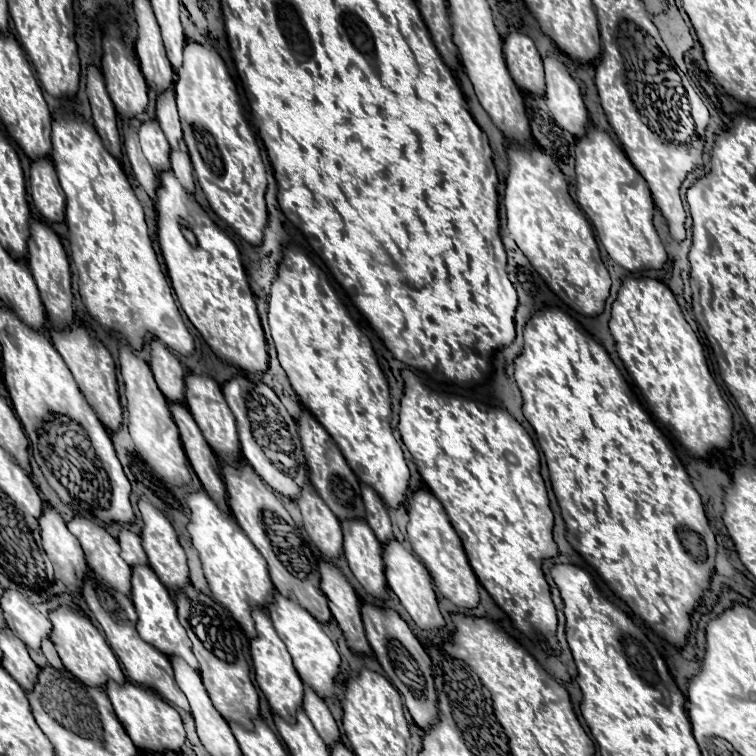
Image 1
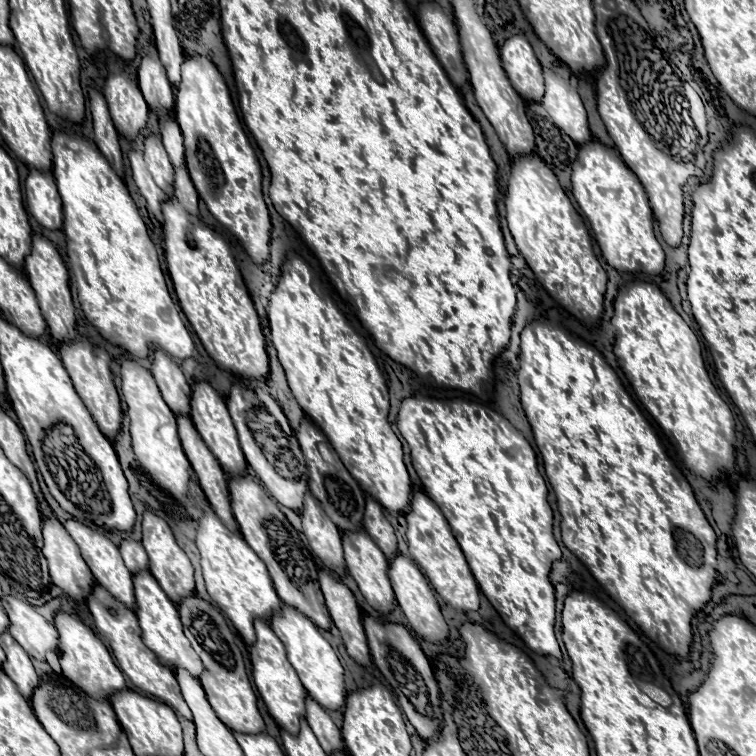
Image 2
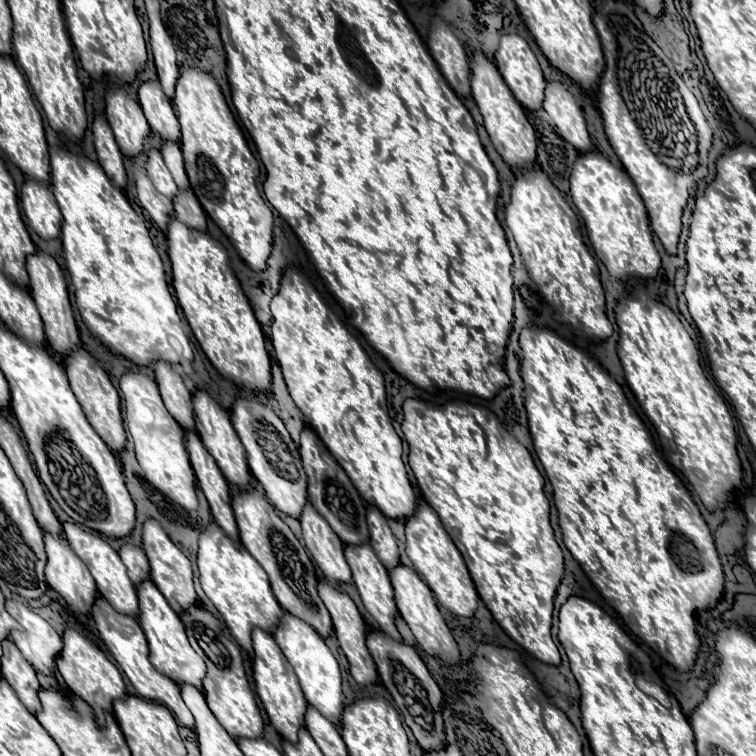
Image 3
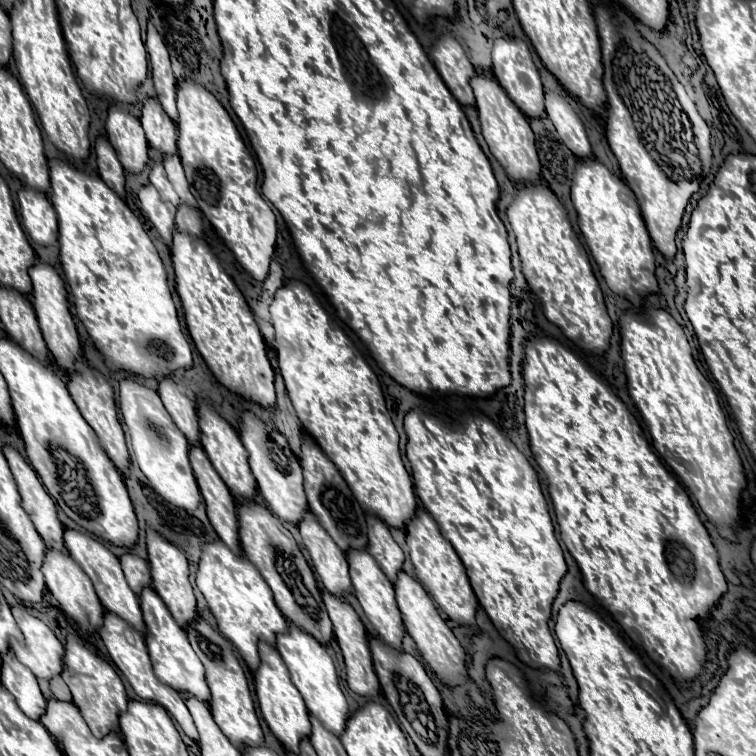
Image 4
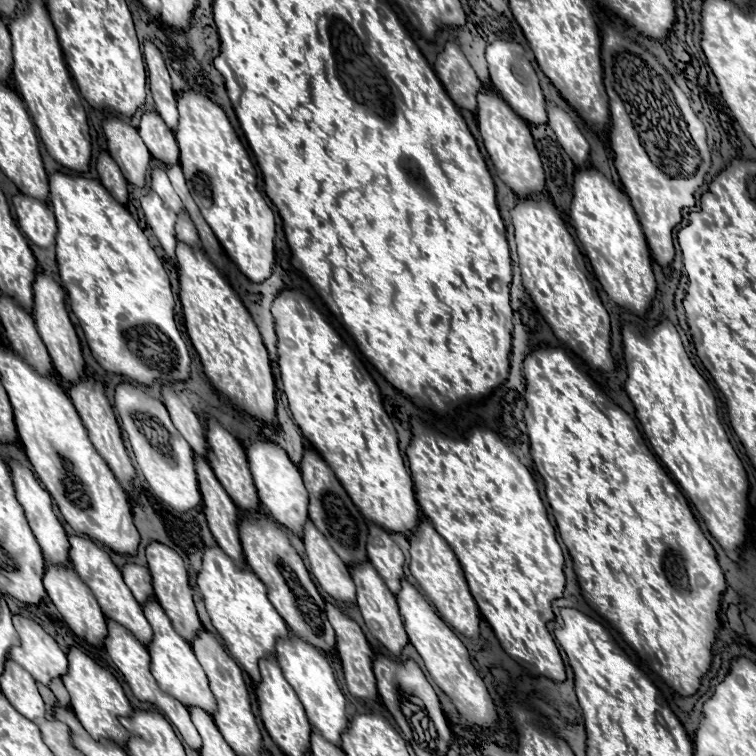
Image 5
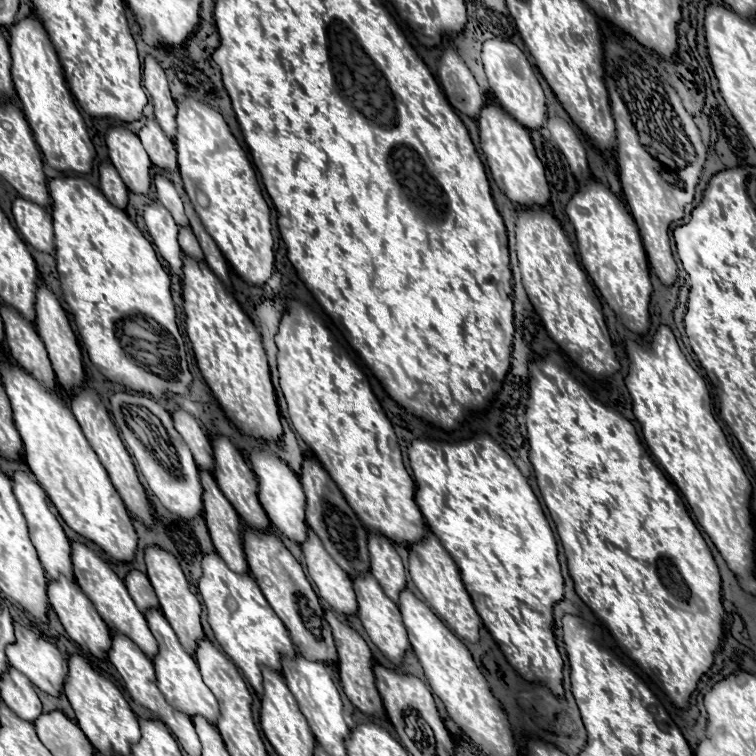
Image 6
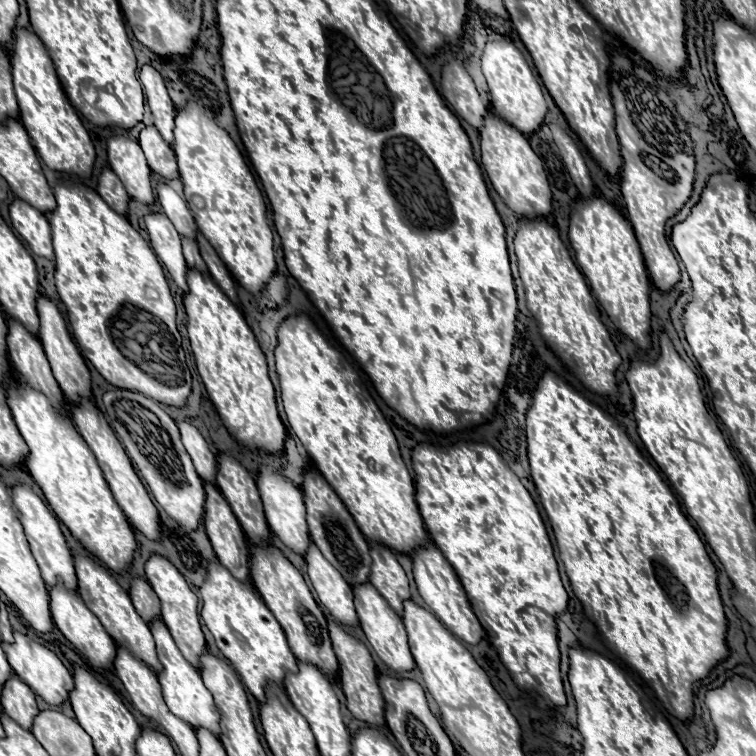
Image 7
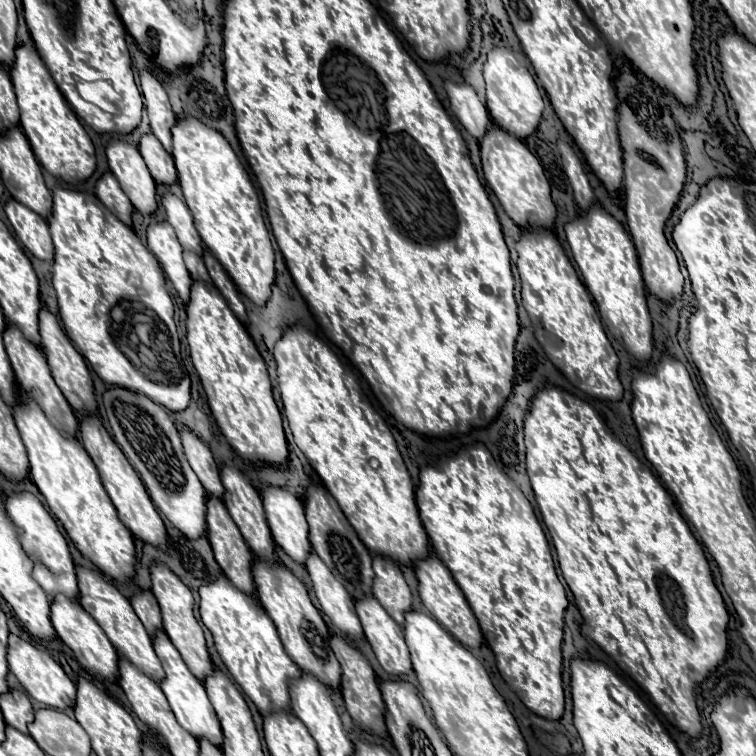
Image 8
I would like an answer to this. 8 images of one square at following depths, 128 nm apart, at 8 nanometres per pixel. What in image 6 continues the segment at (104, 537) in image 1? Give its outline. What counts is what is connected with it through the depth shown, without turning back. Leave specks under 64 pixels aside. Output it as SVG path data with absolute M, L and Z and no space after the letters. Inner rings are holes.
M72 542L72 562L74 562L76 582L80 584L84 594L88 594L88 598L92 600L92 604L96 606L96 610L100 612L104 622L110 622L116 630L120 630L120 634L132 638L140 646L140 650L144 650L144 654L148 654L148 658L156 656L158 646L156 646L152 632L148 630L144 614L136 608L124 582L116 576L116 572L108 566L108 562L104 562L98 552L90 550L86 544L80 544L80 542Z

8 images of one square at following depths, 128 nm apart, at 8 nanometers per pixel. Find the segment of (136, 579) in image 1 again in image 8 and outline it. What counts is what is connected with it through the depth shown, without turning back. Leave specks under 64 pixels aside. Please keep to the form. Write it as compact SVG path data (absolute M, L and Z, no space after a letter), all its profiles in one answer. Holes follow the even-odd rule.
M156 630L154 636L154 650L158 654L158 658L162 660L162 666L166 670L166 678L160 682L172 712L176 714L176 720L180 722L180 726L184 726L184 730L188 730L190 734L194 734L196 738L208 738L212 744L222 746L222 728L220 722L216 718L216 712L206 696L204 684L188 670L188 666L184 664L184 660L180 658L180 652L172 646L170 638L164 634L164 630Z

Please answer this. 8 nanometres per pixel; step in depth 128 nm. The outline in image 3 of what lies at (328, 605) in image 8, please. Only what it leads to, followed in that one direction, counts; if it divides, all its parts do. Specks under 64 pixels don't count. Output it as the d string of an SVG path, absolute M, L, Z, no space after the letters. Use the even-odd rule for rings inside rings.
M310 502L304 506L300 522L306 548L312 554L312 560L324 572L326 580L332 586L338 586L342 582L352 582L350 568L344 560L342 540L336 536L336 532L328 526L328 522L316 512L316 508Z

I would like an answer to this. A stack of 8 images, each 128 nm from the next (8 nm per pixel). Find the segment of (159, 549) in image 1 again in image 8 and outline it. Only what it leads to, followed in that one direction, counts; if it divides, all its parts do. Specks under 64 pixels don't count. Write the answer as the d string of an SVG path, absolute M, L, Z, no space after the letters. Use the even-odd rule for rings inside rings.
M156 562L150 566L150 576L152 576L152 592L160 604L164 630L166 630L168 638L178 648L178 652L182 654L182 658L188 664L188 668L192 670L192 674L196 674L196 678L204 680L208 674L212 674L212 662L210 662L210 654L206 650L202 626L198 624L198 620L194 616L194 596L192 596L190 588L162 562Z

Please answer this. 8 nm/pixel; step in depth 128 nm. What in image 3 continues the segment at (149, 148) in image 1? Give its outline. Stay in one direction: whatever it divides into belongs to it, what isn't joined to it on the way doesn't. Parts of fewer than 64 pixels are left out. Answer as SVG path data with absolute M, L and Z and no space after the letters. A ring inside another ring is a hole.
M150 148L148 150L148 160L146 160L146 170L148 170L148 176L152 178L156 190L168 198L174 198L178 194L178 186L174 184L172 180L172 174L168 172L164 160L162 160L162 154L160 150L156 148Z

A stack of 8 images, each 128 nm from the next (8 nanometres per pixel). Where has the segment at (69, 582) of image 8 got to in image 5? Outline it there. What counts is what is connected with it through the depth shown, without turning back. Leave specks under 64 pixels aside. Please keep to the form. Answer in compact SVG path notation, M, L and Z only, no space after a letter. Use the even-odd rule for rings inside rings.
M10 460L10 472L12 472L14 488L16 488L16 498L24 506L26 518L28 518L28 522L32 526L32 532L36 534L36 540L40 542L40 548L44 550L46 562L68 564L68 538L66 538L64 526L60 524L60 520L56 518L56 514L52 510L52 498L50 498L50 494L40 486L40 482L36 480L34 472L28 470L28 468L24 468L20 462Z

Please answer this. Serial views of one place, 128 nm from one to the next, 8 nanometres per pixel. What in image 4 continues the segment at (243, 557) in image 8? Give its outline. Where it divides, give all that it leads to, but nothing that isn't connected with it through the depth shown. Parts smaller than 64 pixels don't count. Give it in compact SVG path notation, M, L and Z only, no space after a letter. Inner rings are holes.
M200 446L190 448L190 462L194 468L194 476L198 480L200 492L206 500L208 518L218 532L220 540L234 552L242 554L240 540L238 540L238 520L236 520L236 504L230 496L228 486L216 474L214 466L210 464L208 456Z

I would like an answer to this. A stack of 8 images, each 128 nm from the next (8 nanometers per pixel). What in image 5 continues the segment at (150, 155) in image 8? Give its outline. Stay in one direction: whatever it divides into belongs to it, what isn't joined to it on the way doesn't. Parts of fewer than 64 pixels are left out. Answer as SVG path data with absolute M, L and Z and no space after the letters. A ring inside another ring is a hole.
M146 112L140 120L138 130L154 158L170 166L178 164L178 142L174 138L174 132L168 130L158 112Z

